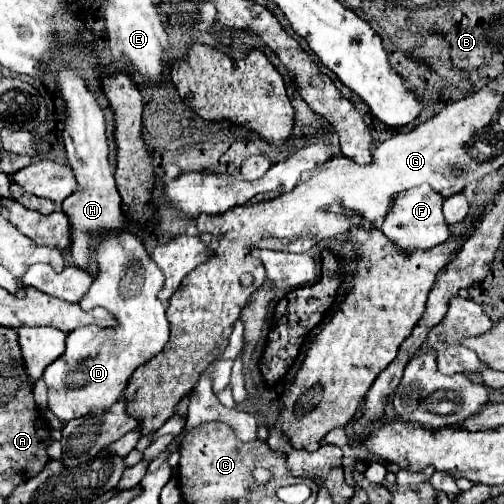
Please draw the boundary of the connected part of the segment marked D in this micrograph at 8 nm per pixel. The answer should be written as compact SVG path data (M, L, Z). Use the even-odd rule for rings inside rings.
M116 232L102 236L96 244L96 264L98 276L82 298L80 308L102 306L116 316L118 326L96 328L96 338L92 338L92 334L86 334L84 338L72 338L72 334L68 334L64 356L44 370L42 378L48 388L48 408L64 424L94 414L96 410L104 412L116 404L122 398L132 372L140 364L152 360L156 352L162 352L170 334L166 308L158 300L164 274L136 234Z

